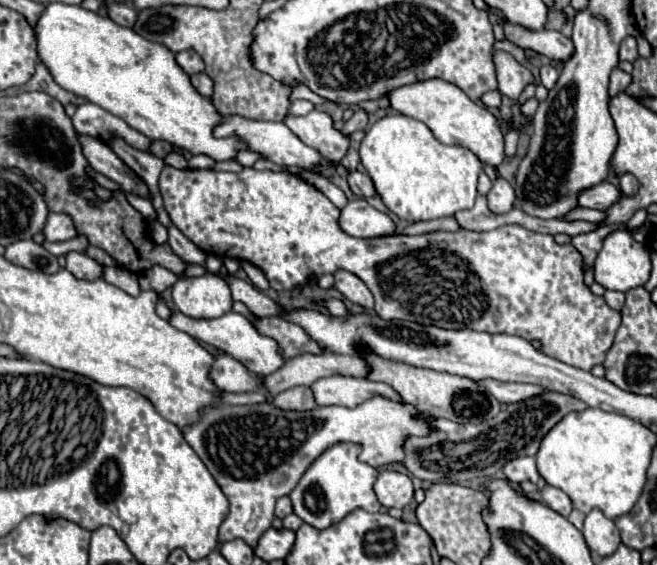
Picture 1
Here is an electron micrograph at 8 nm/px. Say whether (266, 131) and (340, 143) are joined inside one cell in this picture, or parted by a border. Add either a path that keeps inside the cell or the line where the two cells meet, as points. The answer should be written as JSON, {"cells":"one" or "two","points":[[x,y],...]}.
{"cells":"two","points":[[283,121],[285,126],[301,142],[317,150],[331,164]]}

